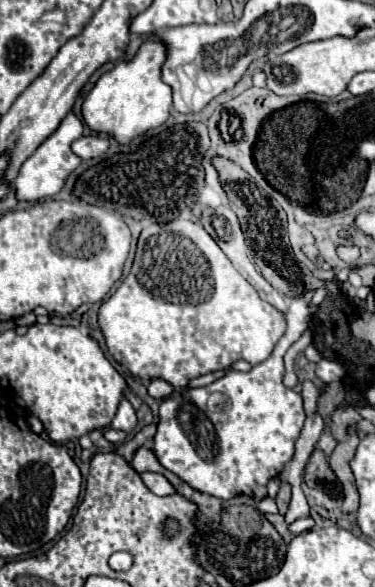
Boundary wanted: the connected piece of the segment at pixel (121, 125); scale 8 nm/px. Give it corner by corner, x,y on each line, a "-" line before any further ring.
147,40
131,62
117,62
113,70
103,74
87,98
83,100
83,122
97,134
109,134
119,144
129,144
133,138
161,126
171,114
171,88
161,80
161,64
165,62
165,46
157,40

